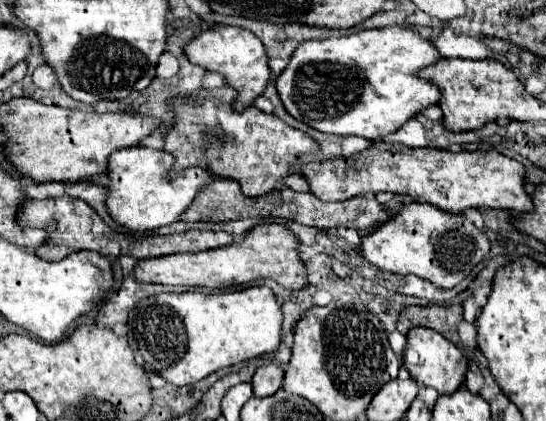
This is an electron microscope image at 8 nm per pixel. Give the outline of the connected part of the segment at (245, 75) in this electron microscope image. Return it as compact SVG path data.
M213 25L207 31L201 31L195 39L191 39L185 45L185 55L191 63L205 67L207 71L217 71L227 77L227 83L239 91L237 101L233 107L237 111L245 111L253 105L253 101L263 95L269 79L271 79L271 67L269 67L269 55L265 51L265 45L247 29L231 27L231 25Z

